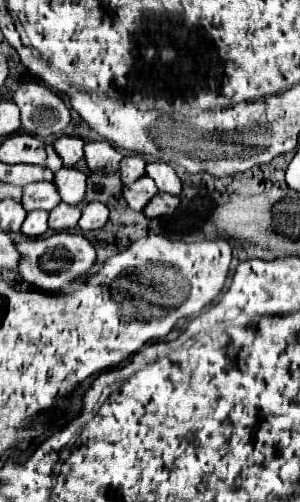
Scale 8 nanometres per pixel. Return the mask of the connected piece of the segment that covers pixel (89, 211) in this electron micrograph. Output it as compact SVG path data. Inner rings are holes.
M89 202L79 220L81 230L97 230L109 222L109 208L103 202Z

